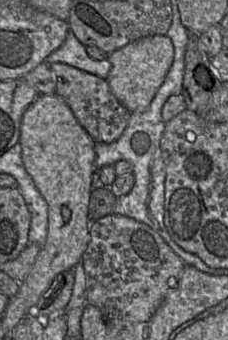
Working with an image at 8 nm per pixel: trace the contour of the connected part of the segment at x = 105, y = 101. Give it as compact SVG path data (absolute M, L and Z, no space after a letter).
M65 63L49 67L56 76L56 94L70 107L81 126L97 142L112 143L120 138L128 125L131 113L112 93L108 81Z

